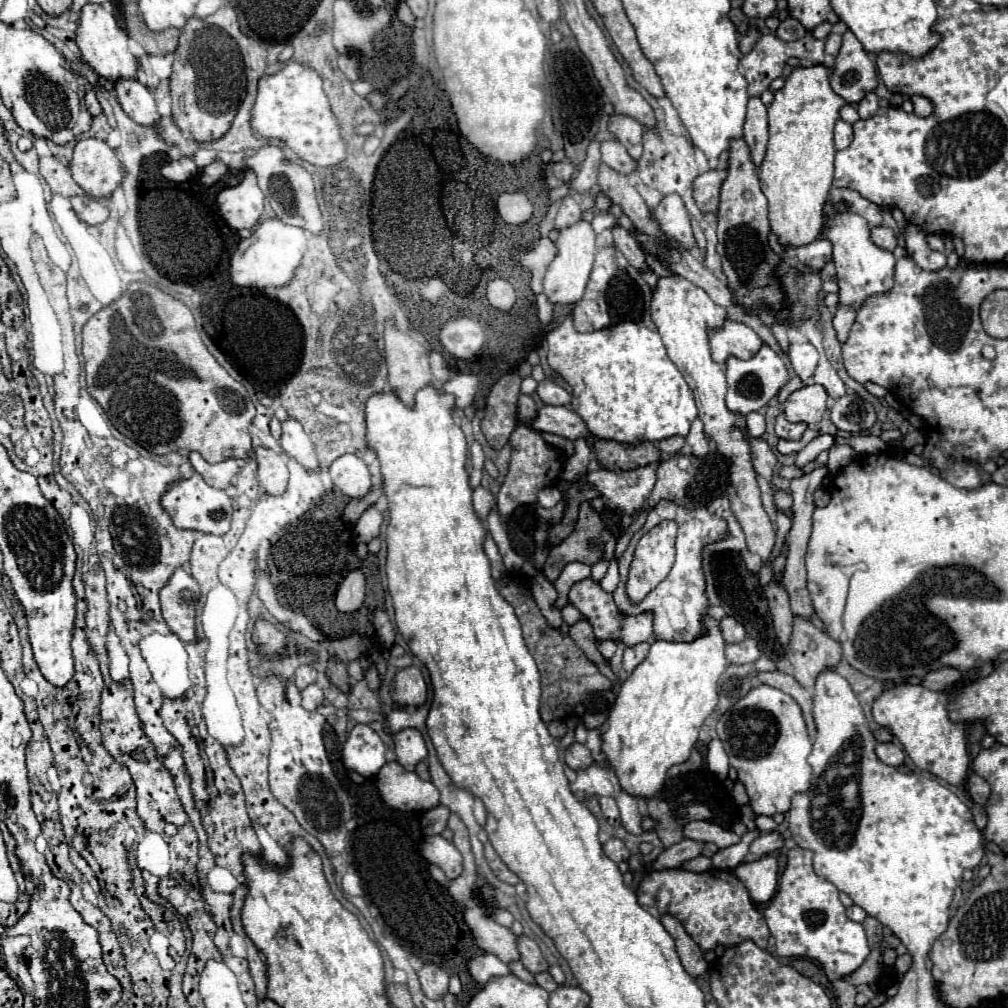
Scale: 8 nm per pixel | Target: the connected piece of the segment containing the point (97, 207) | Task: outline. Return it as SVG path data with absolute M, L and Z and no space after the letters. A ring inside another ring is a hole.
M82 195L82 197L72 197L72 207L78 215L80 221L88 223L88 225L98 225L104 223L108 219L108 209L102 205L102 201L90 197L90 195Z

